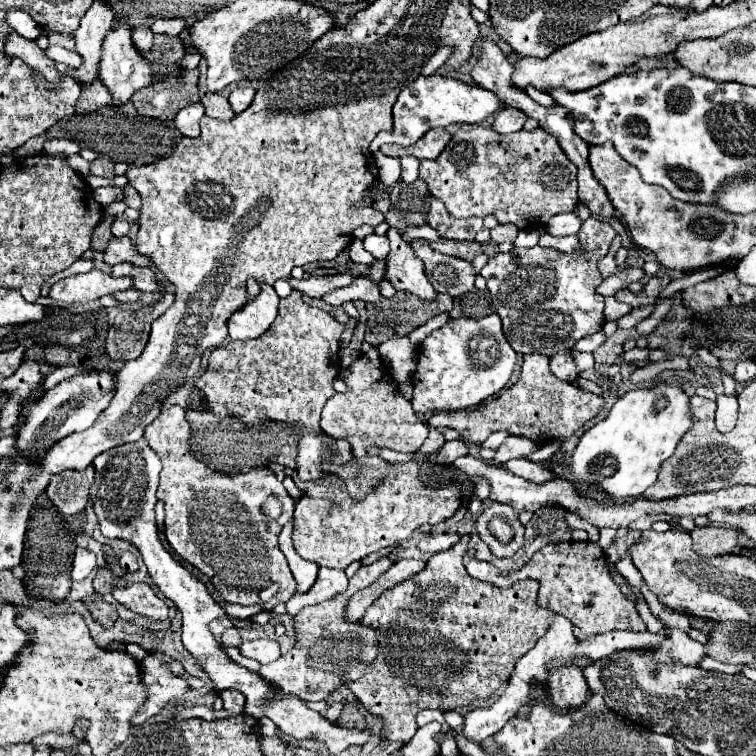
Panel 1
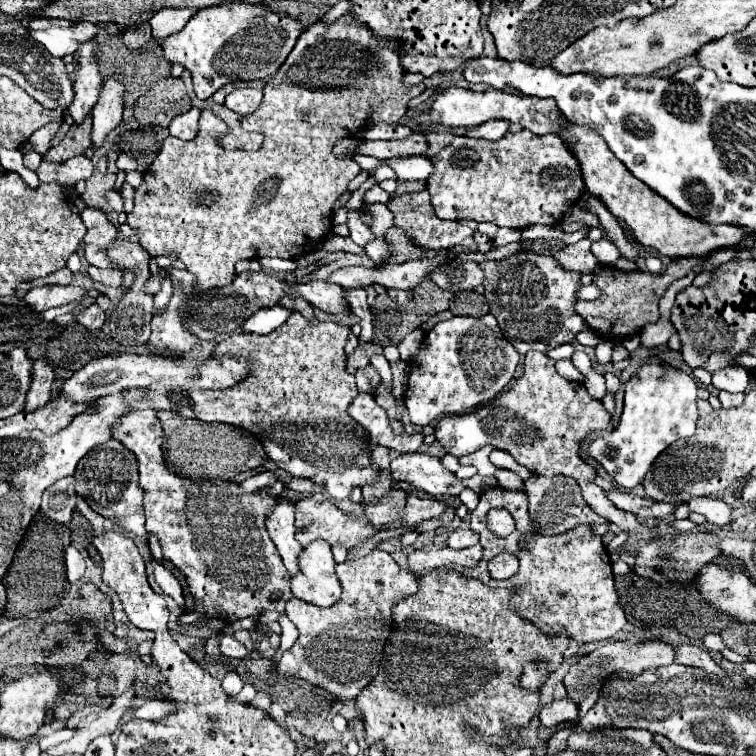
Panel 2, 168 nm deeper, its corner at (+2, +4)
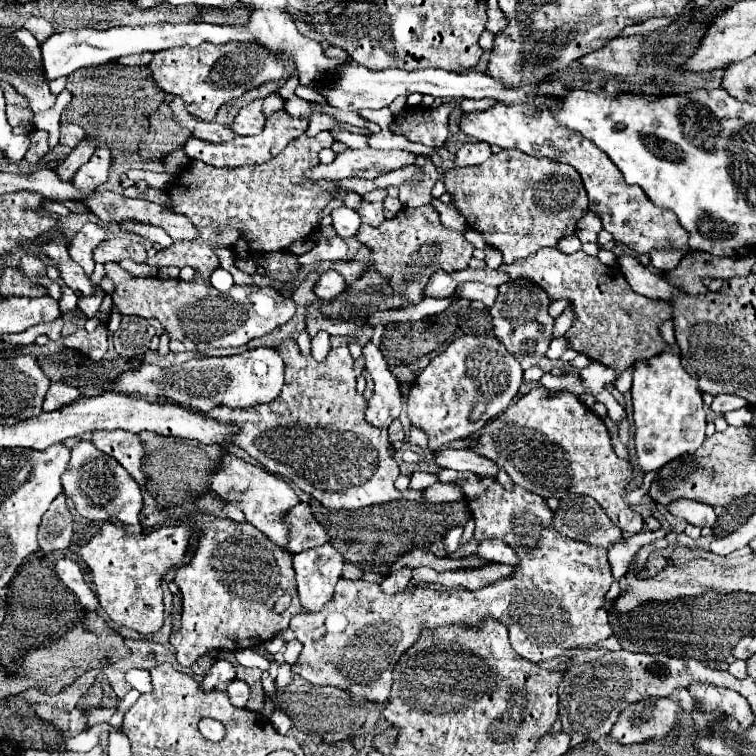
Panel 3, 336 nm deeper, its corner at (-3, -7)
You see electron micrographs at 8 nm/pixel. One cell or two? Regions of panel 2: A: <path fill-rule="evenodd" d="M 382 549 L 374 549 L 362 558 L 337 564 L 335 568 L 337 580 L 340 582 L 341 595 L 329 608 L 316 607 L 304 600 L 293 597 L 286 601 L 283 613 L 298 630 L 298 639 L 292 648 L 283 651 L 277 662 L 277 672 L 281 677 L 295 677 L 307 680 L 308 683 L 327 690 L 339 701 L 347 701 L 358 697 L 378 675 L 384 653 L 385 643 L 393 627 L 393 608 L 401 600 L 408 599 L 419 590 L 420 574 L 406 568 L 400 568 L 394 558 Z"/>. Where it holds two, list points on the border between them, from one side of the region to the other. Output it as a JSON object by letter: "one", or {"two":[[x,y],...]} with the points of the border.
{"A":"one"}

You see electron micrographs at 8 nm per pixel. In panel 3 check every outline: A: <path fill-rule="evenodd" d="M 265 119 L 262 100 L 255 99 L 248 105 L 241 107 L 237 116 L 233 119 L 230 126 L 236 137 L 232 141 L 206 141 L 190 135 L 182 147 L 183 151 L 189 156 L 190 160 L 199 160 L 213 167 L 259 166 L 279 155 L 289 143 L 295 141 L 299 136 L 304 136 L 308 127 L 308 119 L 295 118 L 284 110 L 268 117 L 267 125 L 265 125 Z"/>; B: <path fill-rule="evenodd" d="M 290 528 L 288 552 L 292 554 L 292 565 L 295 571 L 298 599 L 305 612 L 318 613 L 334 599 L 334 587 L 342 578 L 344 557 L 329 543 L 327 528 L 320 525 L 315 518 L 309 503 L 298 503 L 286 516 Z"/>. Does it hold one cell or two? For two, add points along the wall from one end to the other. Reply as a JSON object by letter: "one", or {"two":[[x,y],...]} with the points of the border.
{"A":{"two":[[265,125],[256,134],[236,136]]},"B":{"two":[[328,542],[310,548],[292,554]]}}

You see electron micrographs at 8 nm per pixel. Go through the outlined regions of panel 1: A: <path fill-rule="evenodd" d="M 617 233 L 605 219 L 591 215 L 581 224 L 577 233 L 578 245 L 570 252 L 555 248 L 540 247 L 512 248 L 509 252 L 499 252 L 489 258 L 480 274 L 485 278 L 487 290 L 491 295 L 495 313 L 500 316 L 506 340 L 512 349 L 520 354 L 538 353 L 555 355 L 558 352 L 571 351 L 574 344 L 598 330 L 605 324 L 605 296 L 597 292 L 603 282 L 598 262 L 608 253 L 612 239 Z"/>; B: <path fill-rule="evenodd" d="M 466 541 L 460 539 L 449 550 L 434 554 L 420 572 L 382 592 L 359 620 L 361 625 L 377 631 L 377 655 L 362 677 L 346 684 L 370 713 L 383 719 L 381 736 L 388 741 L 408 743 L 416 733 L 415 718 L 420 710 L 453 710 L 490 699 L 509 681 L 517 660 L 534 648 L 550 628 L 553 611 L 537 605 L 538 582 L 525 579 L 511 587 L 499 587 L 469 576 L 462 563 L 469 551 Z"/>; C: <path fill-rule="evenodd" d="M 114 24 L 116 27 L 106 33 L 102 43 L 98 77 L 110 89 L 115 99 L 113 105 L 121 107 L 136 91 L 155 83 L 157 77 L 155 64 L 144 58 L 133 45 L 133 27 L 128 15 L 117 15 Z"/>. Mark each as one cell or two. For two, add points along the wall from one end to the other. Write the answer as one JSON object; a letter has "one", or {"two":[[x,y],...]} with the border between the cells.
{"A":"one","B":"one","C":"one"}

